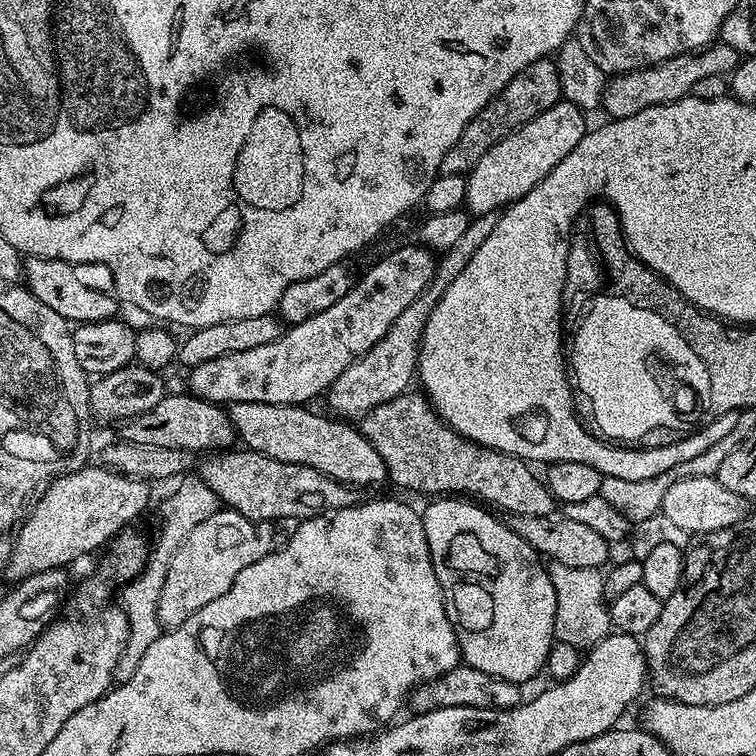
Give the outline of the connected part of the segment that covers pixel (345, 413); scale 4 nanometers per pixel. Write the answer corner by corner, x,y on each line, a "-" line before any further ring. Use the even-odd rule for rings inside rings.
472,248
468,256
456,256
446,250
437,261
437,272
434,279
428,285
427,290
414,301
382,338
356,363
350,365
332,383
326,394
330,409
337,417
346,420
365,417
377,406
392,401
394,397
403,395
411,387
411,380
415,379
419,369
420,351
423,349
425,327
428,324
432,307
435,307
444,296
454,280
462,274
466,266
472,261
477,250

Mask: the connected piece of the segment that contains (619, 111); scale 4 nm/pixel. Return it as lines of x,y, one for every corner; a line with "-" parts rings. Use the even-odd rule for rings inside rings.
722,42
713,43
696,52
683,52
681,56
670,58
661,64
649,68
639,68
633,72
621,72
607,81
604,90
603,109
608,110
612,120
631,120
634,114
646,110
650,106
669,104
682,100
695,93
698,82
711,76
727,77
733,73
742,60
741,53

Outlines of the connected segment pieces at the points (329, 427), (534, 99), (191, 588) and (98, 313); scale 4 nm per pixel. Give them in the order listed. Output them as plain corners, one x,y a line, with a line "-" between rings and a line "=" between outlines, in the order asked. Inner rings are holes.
238,402
231,405
230,415
236,426
236,433
241,441
245,440
247,447
254,452
261,452
280,462
310,466
328,476
335,476
353,486
360,484
380,484
389,479
388,463
382,458
363,431
360,432
351,423
331,415
319,416
311,412
311,407
298,404
267,404
266,402
=
545,58
530,62
530,66
523,68
475,116
466,126
466,130
462,130
462,138
458,138
456,145
446,154
443,171
445,173
458,172
461,174
471,172
474,166
478,166
478,162
482,162
482,154
486,154
486,150
498,146
498,142
502,142
502,138
514,134
514,130
526,126
526,122
538,118
538,114
550,110
550,106
561,103
563,94
564,80
561,79
560,65
555,59
=
218,510
182,541
180,549
174,553
171,560
167,561
168,573
164,576
164,586
159,592
160,601
156,604
159,623
165,629
171,630
180,627
195,612
202,610
202,606
210,606
210,602
214,602
214,598
222,598
222,594
226,594
226,590
230,590
234,586
238,574
242,574
242,570
246,570
246,566
250,566
265,555
264,540
256,528
259,527
253,521
247,520
240,512
=
31,255
24,264
24,282
28,290
44,305
50,306
70,322
96,323
100,320
113,319
119,313
118,302
112,295
94,284
92,272
93,269
84,263

